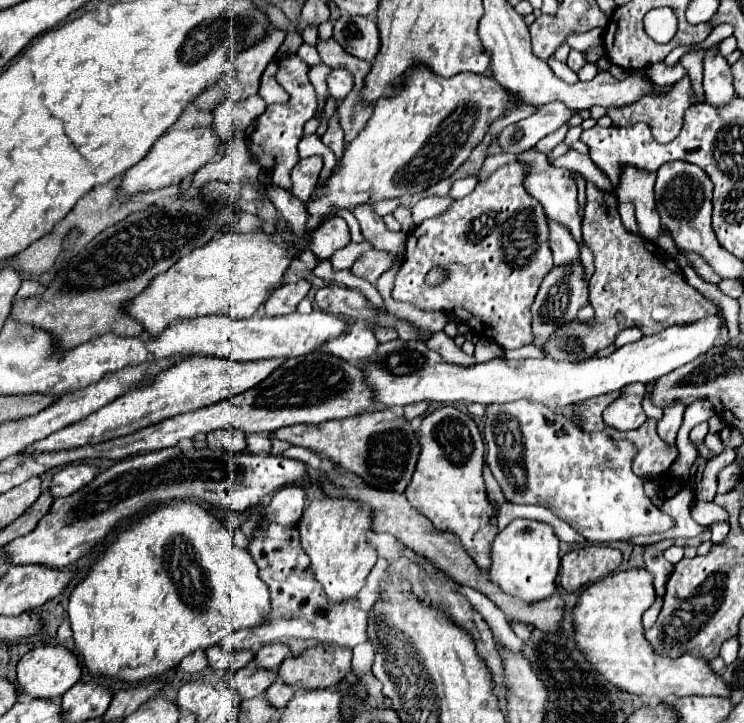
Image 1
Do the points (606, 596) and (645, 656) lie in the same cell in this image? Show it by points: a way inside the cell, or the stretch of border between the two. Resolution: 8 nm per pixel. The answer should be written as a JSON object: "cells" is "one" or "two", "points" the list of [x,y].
{"cells":"one","points":[[633,660]]}

